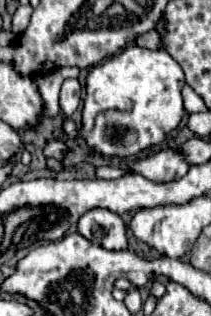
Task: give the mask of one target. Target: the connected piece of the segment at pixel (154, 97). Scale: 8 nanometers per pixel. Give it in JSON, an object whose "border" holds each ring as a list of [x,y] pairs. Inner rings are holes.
{"border":[[[137,45],[127,47],[121,53],[105,59],[103,63],[95,65],[89,71],[87,83],[85,83],[87,95],[83,101],[83,117],[81,117],[79,137],[83,139],[83,143],[89,151],[95,149],[97,153],[101,153],[105,157],[129,157],[151,145],[161,143],[165,139],[165,135],[179,125],[179,121],[185,113],[183,95],[181,95],[183,85],[185,85],[183,69],[169,53],[149,51],[149,49],[137,47]]]}

